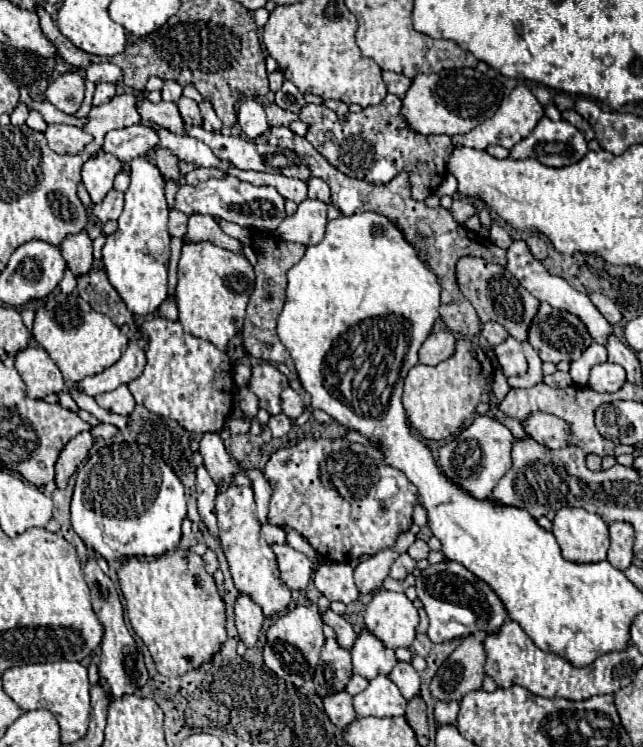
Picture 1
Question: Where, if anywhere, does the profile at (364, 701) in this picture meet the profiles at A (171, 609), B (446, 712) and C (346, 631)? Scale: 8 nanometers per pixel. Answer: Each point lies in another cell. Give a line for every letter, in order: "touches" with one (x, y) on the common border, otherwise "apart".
A: apart
B: apart
C: apart

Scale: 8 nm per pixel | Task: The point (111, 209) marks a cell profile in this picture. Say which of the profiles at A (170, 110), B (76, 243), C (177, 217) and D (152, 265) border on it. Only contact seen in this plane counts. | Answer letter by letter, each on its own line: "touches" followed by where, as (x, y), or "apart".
A: apart
B: apart
C: apart
D: touches (123, 207)

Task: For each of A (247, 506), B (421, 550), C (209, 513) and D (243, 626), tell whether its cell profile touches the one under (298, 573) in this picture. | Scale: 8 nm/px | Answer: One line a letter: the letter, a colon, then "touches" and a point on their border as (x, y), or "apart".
A: touches (279, 570)
B: apart
C: apart
D: apart

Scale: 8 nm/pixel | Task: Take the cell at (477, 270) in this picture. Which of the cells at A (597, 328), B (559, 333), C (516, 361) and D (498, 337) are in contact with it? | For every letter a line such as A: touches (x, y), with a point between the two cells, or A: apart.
A: touches (522, 285)
B: touches (531, 321)
C: touches (515, 338)
D: touches (498, 323)

